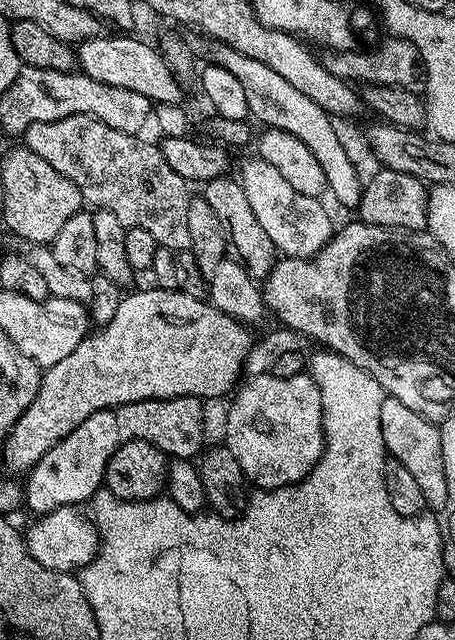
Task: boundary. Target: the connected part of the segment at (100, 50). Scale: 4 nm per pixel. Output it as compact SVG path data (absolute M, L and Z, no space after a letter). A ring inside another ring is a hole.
M101 33L95 39L83 39L76 47L76 61L79 70L94 81L130 89L142 93L156 105L176 105L180 100L181 80L174 74L163 50L151 47L140 39L131 39L128 33L107 35ZM180 82L180 83L179 83Z

